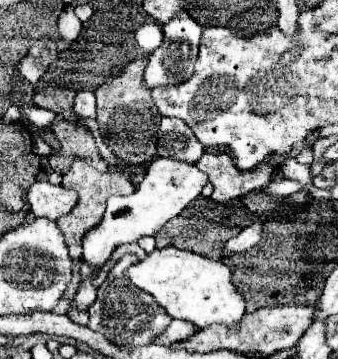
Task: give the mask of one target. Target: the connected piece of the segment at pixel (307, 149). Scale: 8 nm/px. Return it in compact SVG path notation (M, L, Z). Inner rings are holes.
M310 130L310 134L304 138L304 148L302 148L302 152L296 157L296 160L300 164L311 164L313 162L312 142L316 140L316 136L318 136L318 130Z

